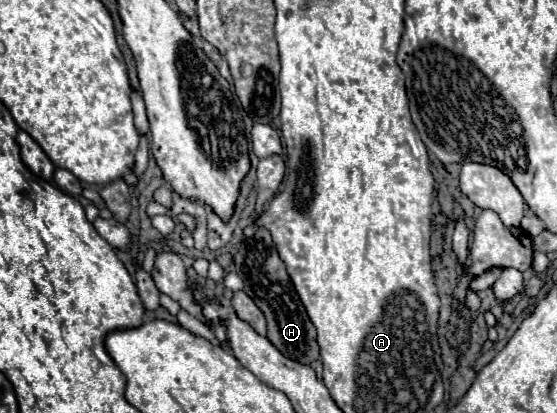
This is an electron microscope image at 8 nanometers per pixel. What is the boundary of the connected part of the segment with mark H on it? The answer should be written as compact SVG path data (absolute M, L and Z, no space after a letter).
M258 229L252 239L246 239L238 253L234 255L234 269L244 281L246 295L262 309L268 323L268 339L270 343L288 359L310 365L318 359L318 343L316 329L308 319L302 301L298 299L294 285L286 273L286 265L282 265L278 251L274 249L274 241L268 229Z

